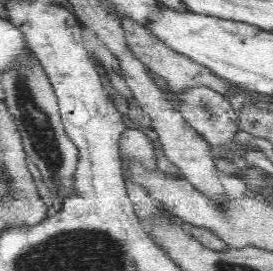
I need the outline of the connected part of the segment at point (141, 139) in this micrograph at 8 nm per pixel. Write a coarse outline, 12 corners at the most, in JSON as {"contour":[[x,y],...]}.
{"contour":[[128,126],[120,135],[124,174],[125,154],[147,168],[157,168],[153,142],[141,128]]}

